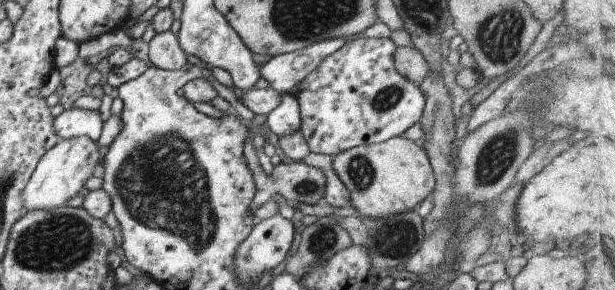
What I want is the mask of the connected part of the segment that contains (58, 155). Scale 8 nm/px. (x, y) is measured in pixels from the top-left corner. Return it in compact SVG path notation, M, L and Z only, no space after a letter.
M87 136L60 139L54 143L39 159L22 189L23 210L52 210L66 204L70 198L84 192L84 181L90 177L94 166L101 161L98 145Z

